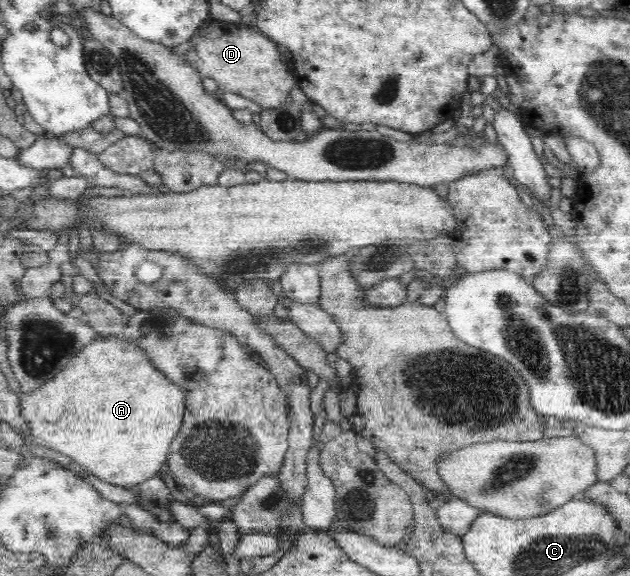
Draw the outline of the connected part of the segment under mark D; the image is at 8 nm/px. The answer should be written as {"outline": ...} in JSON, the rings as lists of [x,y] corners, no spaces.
{"outline":[[[216,19],[205,21],[200,28],[200,33],[190,38],[192,47],[184,58],[198,69],[202,79],[213,78],[218,90],[236,93],[262,109],[277,109],[297,98],[291,92],[297,81],[287,69],[287,57],[280,55],[279,46],[266,35],[240,23]]]}

